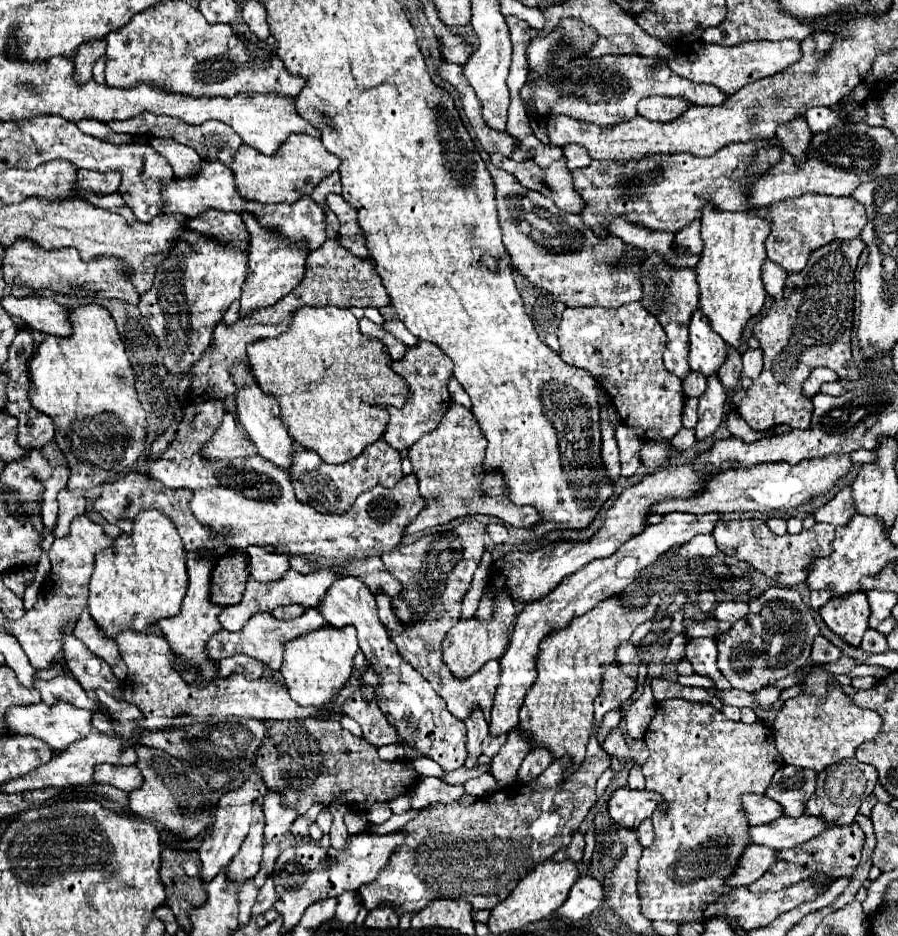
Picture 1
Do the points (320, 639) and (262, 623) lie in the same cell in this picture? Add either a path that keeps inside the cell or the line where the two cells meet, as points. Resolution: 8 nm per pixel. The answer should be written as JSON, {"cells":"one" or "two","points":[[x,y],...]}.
{"cells":"two","points":[[278,673],[283,662],[283,643],[286,643],[286,640],[293,640],[303,633],[319,630],[327,623]]}

